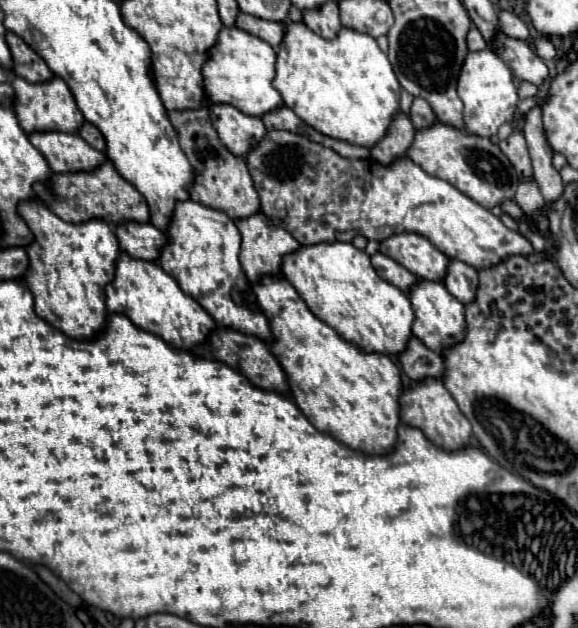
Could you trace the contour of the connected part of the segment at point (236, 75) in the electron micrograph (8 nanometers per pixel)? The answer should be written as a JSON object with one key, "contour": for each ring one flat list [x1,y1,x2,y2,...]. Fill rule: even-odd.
{"contour":[[222,26,218,32,216,44,208,50,208,58,202,64,202,88,210,102,230,104,244,114,262,116,266,110,274,110,274,106,282,106,282,98,278,90,272,86,274,78,276,52,274,48,236,26]]}

